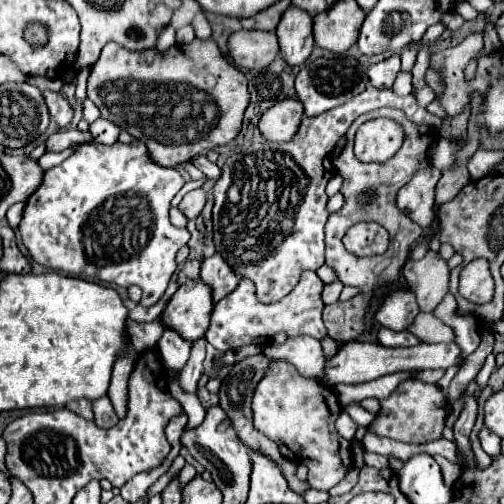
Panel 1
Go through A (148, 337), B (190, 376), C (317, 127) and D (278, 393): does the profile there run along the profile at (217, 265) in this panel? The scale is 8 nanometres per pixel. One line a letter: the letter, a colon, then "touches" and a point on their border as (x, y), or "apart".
A: apart
B: apart
C: touches (229, 264)
D: apart

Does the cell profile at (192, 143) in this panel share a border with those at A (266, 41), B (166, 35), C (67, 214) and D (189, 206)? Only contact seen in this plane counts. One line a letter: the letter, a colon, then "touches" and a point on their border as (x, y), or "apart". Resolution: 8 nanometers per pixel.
A: touches (234, 65)
B: touches (164, 49)
C: touches (151, 156)
D: apart

